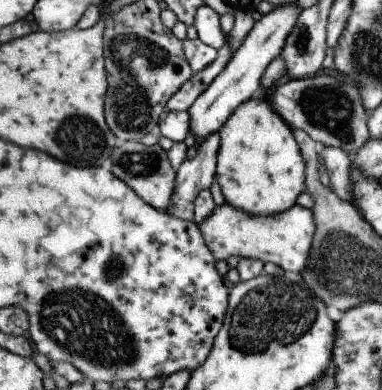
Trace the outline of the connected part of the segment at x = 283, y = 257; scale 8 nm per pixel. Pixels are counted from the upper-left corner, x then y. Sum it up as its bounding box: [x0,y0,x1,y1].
[197,202,315,274]

